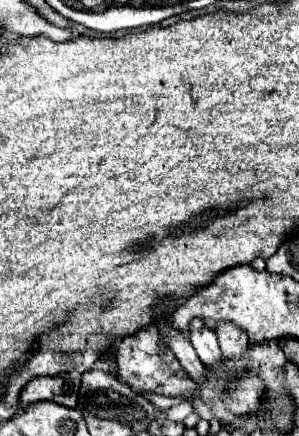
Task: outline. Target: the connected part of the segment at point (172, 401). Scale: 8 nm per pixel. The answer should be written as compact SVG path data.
M142 393L142 395L153 403L158 410L167 410L185 400L181 397L165 397L154 393Z

